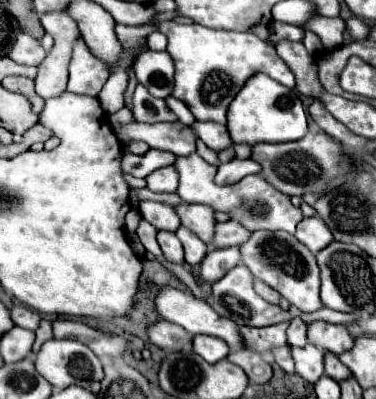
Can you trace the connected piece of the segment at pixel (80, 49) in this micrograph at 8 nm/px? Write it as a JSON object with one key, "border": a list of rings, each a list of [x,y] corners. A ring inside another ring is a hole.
{"border":[[[78,37],[74,41],[72,59],[70,59],[68,91],[88,95],[88,97],[98,97],[108,75],[110,75],[108,65],[102,59],[96,59],[86,47],[84,39]]]}

